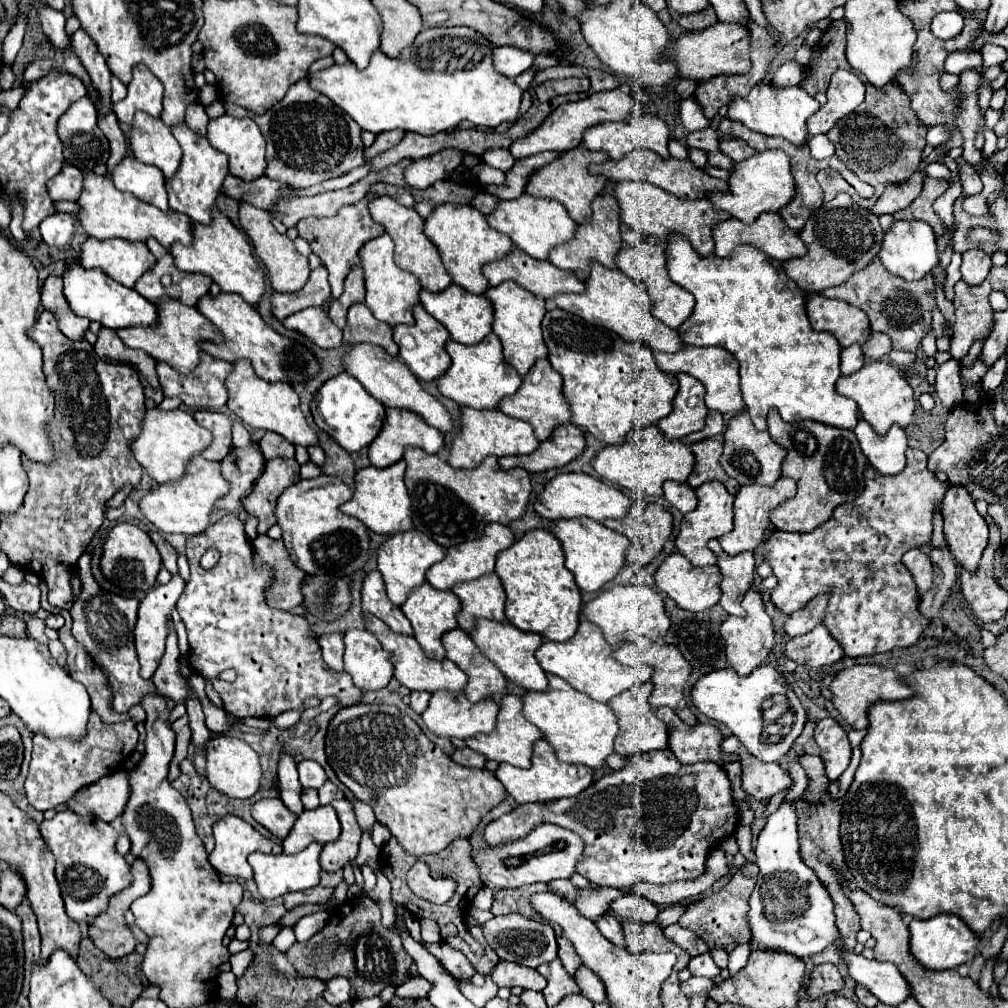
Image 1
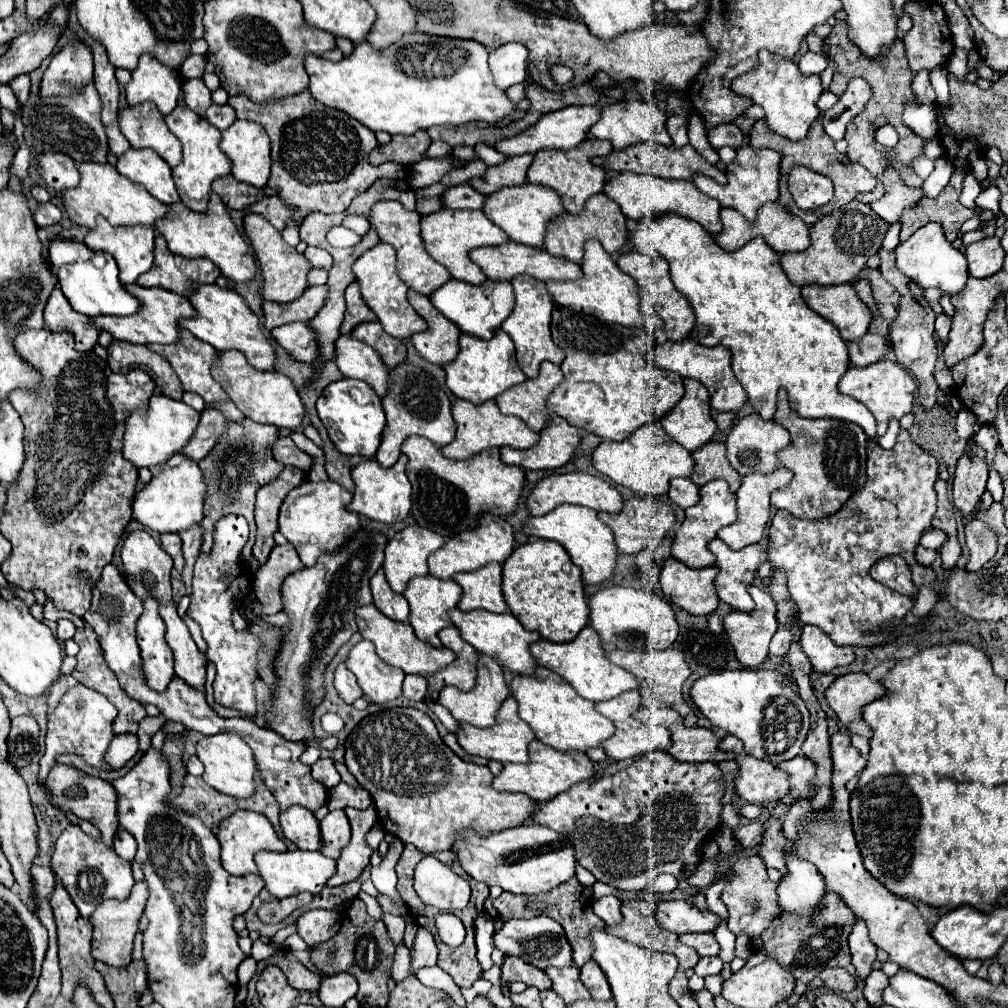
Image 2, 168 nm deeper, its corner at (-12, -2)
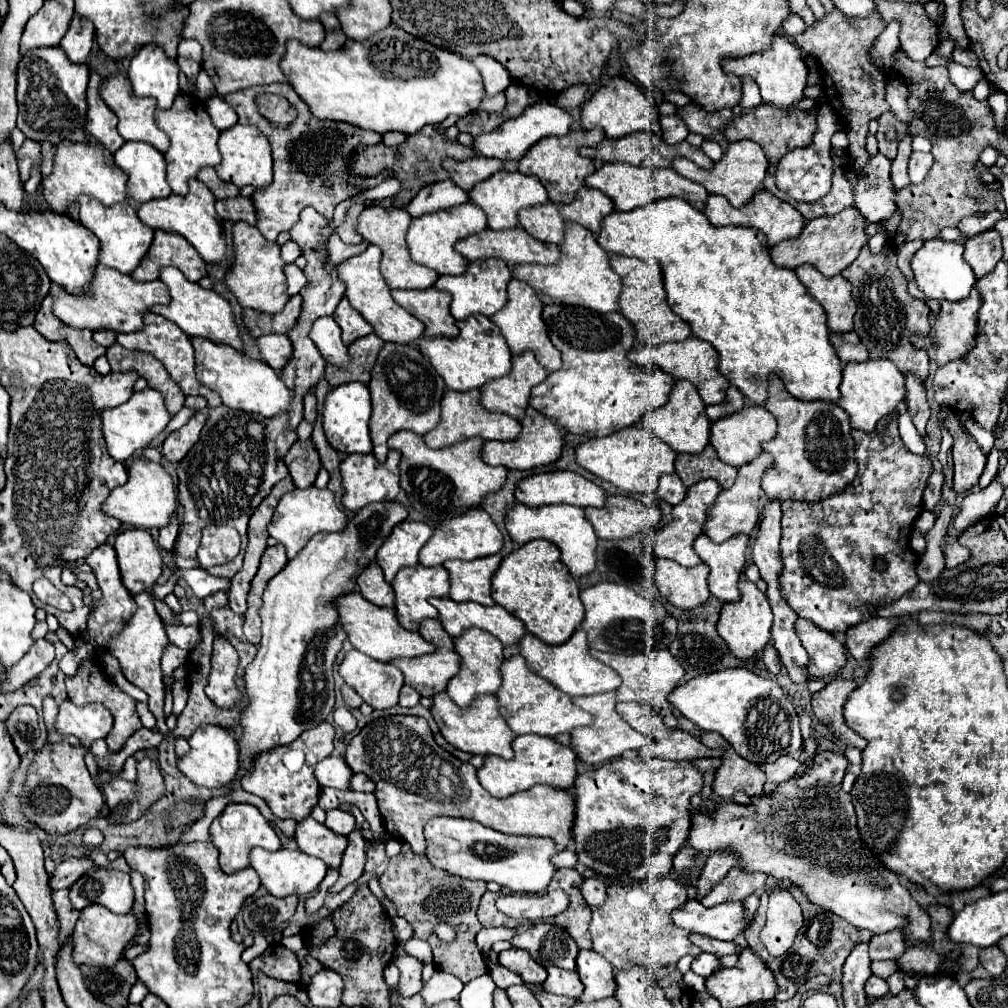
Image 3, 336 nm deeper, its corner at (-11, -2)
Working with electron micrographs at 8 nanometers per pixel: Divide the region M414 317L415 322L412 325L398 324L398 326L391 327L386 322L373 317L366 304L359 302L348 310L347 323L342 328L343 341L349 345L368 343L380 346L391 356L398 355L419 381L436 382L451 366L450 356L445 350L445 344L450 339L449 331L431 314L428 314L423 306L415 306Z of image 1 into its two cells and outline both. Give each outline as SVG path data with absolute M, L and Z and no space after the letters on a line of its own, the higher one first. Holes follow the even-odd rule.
M364 302L350 307L343 330L343 341L349 345L368 343L380 346L391 356L398 355L398 346L393 339L392 327L373 317Z
M415 306L414 317L415 322L412 325L398 324L392 327L393 339L398 346L398 357L407 364L419 381L436 382L451 366L450 356L445 350L445 344L450 339L449 331L428 314L423 306Z

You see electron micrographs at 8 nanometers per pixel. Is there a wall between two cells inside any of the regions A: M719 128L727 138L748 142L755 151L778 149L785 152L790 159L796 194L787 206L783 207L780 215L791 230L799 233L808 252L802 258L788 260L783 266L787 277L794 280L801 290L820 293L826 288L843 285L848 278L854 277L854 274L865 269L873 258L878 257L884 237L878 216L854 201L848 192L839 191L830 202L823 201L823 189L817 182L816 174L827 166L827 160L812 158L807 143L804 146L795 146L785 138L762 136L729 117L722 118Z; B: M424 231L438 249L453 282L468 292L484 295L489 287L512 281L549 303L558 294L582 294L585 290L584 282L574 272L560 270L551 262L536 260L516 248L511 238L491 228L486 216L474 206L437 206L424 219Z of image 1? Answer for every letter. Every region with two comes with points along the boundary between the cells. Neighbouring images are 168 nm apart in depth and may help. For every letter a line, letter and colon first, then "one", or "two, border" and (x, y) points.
A: two, border (824, 203), (808, 217), (799, 232)
B: two, border (515, 247), (504, 257), (488, 263), (482, 269), (490, 286)

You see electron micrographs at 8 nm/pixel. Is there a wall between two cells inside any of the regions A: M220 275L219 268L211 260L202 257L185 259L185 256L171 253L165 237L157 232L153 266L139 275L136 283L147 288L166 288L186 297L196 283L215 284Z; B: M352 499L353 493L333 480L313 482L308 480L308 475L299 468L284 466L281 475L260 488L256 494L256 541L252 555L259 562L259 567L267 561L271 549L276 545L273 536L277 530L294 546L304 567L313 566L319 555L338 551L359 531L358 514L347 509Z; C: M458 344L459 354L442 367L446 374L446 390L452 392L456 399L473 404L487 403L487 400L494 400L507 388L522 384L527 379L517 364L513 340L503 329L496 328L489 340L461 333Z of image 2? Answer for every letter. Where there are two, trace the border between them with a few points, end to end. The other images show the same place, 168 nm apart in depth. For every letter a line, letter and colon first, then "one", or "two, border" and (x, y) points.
A: one
B: two, border (307, 478), (301, 485), (296, 485), (280, 503), (277, 514), (278, 529)
C: one

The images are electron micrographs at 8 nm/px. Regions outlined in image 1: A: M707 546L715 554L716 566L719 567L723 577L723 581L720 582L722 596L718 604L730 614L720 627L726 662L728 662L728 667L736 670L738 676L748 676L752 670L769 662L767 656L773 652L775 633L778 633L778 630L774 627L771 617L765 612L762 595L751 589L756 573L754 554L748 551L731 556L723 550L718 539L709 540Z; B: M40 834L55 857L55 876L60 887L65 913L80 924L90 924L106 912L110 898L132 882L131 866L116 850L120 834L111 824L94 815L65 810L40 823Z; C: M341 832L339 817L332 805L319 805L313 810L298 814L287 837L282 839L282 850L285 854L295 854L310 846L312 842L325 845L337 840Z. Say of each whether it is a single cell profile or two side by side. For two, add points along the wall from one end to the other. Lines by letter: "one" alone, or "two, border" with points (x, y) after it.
A: two, border (750, 589), (743, 595), (741, 600), (745, 613), (742, 616), (730, 616)
B: one
C: one

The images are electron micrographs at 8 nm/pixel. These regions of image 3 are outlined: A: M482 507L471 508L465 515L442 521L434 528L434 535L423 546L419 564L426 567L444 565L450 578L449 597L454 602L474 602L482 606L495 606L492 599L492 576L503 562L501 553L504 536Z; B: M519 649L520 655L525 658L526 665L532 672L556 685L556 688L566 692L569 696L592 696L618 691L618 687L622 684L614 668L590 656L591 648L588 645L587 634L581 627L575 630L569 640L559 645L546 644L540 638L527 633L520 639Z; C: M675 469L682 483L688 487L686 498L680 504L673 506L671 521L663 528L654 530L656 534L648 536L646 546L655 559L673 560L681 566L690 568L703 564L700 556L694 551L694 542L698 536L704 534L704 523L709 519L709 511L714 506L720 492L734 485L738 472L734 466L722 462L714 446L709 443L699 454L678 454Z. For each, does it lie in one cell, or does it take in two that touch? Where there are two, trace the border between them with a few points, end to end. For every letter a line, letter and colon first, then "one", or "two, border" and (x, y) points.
A: two, border (500, 553), (493, 553), (483, 557), (478, 556), (470, 560), (448, 559), (444, 564)
B: one
C: two, border (688, 487), (702, 479), (712, 478), (722, 488)

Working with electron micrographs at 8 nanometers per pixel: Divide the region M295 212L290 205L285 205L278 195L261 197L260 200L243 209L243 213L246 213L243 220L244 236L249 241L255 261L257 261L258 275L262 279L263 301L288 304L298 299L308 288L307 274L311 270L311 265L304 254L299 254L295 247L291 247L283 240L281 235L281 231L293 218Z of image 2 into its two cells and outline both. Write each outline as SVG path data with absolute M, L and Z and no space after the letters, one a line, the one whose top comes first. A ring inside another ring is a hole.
M278 195L261 197L260 200L243 209L243 213L255 213L263 216L271 226L279 231L283 231L295 212L290 208L290 205L285 205Z
M246 213L243 220L245 239L249 241L251 251L257 261L257 270L262 279L261 296L263 301L288 304L298 299L308 288L307 274L311 265L307 262L304 254L299 254L295 247L287 244L277 230L263 216L255 213Z

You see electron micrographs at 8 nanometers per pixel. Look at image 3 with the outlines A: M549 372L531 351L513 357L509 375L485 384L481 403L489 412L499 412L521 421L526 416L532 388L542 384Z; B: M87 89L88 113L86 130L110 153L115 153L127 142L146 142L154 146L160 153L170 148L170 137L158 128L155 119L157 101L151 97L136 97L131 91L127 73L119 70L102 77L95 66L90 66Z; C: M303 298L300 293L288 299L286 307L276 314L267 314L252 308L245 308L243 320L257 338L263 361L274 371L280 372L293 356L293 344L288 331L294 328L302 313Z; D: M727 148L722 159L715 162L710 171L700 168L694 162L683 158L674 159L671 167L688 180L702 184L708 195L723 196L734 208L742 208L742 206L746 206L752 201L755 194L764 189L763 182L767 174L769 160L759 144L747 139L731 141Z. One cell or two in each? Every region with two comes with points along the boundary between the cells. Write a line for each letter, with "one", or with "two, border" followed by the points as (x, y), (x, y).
A: one
B: two, border (103, 77), (99, 87), (101, 99), (115, 115), (117, 131), (125, 140)
C: two, border (286, 333), (265, 333), (257, 339)
D: one

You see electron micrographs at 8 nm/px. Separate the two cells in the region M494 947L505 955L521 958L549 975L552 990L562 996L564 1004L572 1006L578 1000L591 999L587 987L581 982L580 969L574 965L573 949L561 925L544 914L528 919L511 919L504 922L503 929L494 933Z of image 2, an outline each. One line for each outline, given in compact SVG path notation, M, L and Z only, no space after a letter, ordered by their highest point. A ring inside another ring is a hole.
M544 914L528 919L511 919L504 922L503 929L494 933L494 947L505 955L521 958L536 968L565 968L574 965L573 949L561 925Z
M575 965L565 968L550 967L544 970L552 982L552 990L562 996L564 1004L572 1006L578 1000L591 999L587 987L581 982L580 969Z

